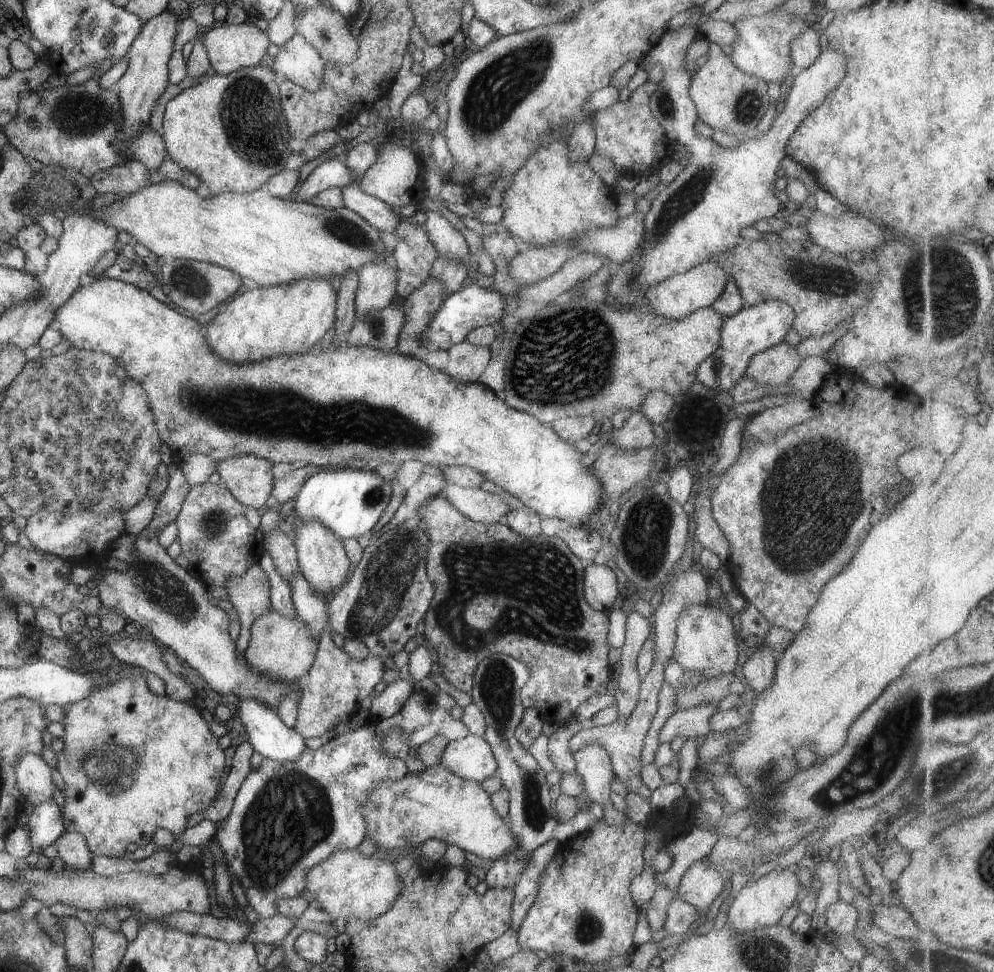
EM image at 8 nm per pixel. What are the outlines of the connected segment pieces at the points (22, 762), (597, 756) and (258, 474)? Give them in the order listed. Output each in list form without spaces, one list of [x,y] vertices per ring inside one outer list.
[[[23,753],[16,760],[15,776],[16,785],[19,792],[26,798],[32,805],[38,805],[44,800],[52,799],[55,783],[51,773],[54,772],[50,767],[41,759],[39,755],[31,753]]]
[[[585,744],[585,747],[572,753],[572,758],[575,764],[574,773],[576,773],[583,782],[587,800],[589,800],[591,804],[599,804],[601,808],[606,805],[610,806],[609,786],[612,782],[612,768],[609,756],[605,754],[605,750],[603,750],[599,744]]]
[[[238,455],[215,461],[219,483],[248,508],[262,509],[270,503],[273,476],[272,463],[252,455]]]

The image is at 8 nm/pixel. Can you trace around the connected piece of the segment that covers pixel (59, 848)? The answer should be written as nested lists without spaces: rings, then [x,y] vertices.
[[[66,830],[55,839],[54,846],[59,858],[65,862],[65,869],[73,872],[89,869],[91,854],[82,834]]]

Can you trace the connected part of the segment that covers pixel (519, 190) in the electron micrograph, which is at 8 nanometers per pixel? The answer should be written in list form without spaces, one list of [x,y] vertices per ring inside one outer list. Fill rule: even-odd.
[[[565,139],[563,141],[553,141],[539,147],[529,158],[524,162],[523,166],[520,166],[511,176],[507,177],[510,181],[509,188],[504,190],[503,203],[501,208],[503,209],[503,216],[500,222],[502,226],[511,234],[511,236],[517,236],[523,242],[526,242],[531,247],[542,247],[549,243],[567,243],[570,239],[575,239],[576,235],[581,235],[583,232],[588,233],[594,229],[601,227],[612,227],[618,221],[616,207],[616,196],[614,190],[611,187],[606,186],[601,182],[601,178],[588,166],[587,161],[575,161],[574,163],[568,159],[568,148]]]

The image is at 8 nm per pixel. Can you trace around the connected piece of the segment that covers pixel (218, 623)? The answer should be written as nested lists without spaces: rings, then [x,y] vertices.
[[[175,469],[168,478],[163,496],[156,502],[149,524],[135,535],[130,553],[132,561],[126,562],[127,569],[101,570],[92,579],[93,591],[103,606],[139,624],[149,632],[153,641],[173,652],[181,664],[195,670],[210,687],[210,691],[219,695],[233,694],[239,700],[253,698],[271,708],[277,708],[277,702],[285,694],[297,692],[299,702],[304,695],[299,683],[293,686],[293,680],[259,674],[245,660],[245,654],[241,657],[235,654],[237,644],[229,637],[227,614],[211,602],[207,590],[189,576],[185,569],[177,566],[159,545],[159,532],[174,522],[189,489],[185,475]]]

